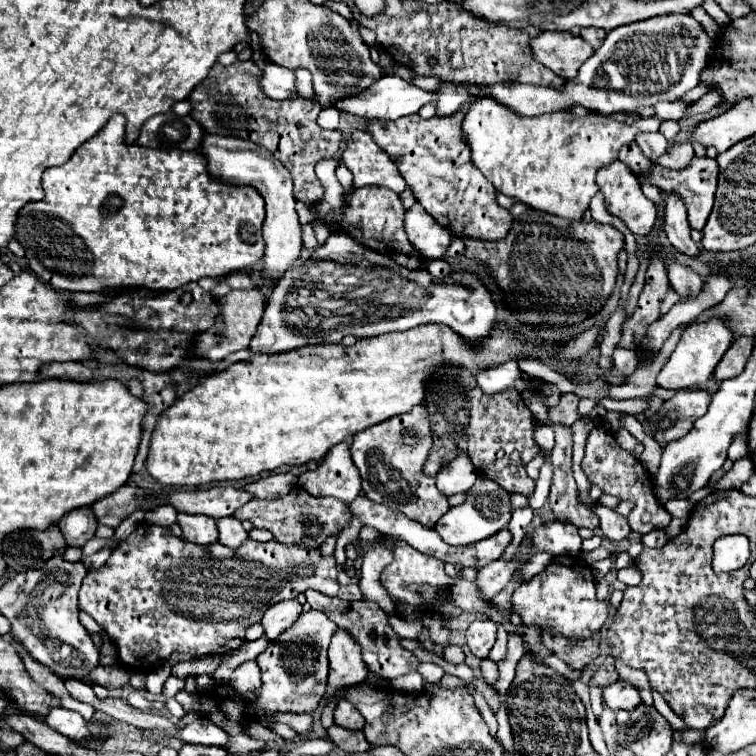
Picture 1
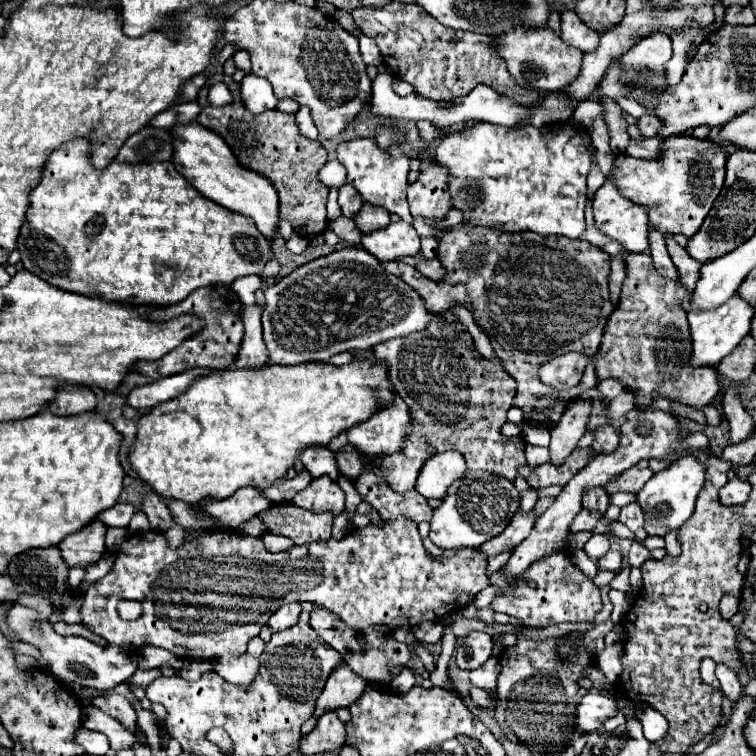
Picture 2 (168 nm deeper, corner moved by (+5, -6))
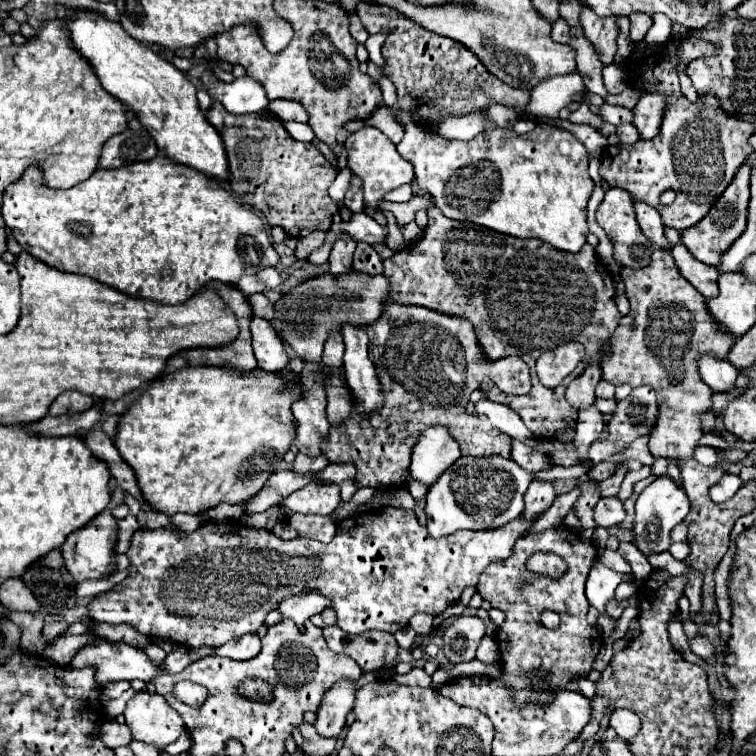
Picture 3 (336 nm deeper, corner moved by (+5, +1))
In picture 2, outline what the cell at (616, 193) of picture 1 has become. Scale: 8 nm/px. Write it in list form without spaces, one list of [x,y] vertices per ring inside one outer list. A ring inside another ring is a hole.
[[[606,181],[596,191],[594,221],[604,235],[622,243],[626,253],[642,253],[648,249],[646,209],[620,197],[612,181]]]

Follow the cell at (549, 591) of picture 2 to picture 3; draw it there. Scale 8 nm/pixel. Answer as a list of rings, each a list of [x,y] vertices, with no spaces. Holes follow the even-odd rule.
[[[558,526],[520,538],[512,554],[504,558],[504,562],[494,562],[480,576],[478,582],[480,596],[488,600],[492,608],[498,608],[506,614],[506,622],[496,632],[502,664],[500,680],[508,686],[508,690],[512,690],[512,700],[516,702],[516,706],[522,706],[524,702],[552,702],[552,698],[560,692],[560,688],[566,688],[572,680],[590,672],[598,656],[598,638],[602,648],[602,636],[598,636],[598,630],[590,628],[586,622],[590,604],[584,594],[586,576],[596,556],[598,556],[596,548],[592,546],[592,542],[582,540],[580,532],[566,530],[566,526]],[[536,552],[558,554],[560,558],[564,558],[568,570],[556,580],[532,574],[526,568],[526,560]],[[524,580],[532,584],[524,590],[518,590],[518,584]],[[544,610],[560,614],[560,628],[546,630],[540,624],[540,614]]]

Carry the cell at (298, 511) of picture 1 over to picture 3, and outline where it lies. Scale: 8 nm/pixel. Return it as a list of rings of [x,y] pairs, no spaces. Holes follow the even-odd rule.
[[[292,514],[290,516],[290,526],[298,530],[300,536],[320,540],[320,542],[330,542],[336,532],[336,524],[332,522],[330,516],[314,516],[314,514]]]

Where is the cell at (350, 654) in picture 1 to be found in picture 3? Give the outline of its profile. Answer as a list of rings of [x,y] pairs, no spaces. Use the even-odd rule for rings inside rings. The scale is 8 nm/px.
[[[340,680],[336,682],[340,686],[332,686],[318,708],[318,720],[314,722],[314,728],[322,736],[338,736],[344,728],[346,714],[352,710],[356,700],[356,682],[352,680]]]

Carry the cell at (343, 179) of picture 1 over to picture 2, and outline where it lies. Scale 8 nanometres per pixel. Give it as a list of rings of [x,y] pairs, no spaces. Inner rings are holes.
[[[342,185],[340,187],[340,197],[338,197],[338,203],[342,207],[342,213],[352,217],[362,209],[364,201],[360,197],[360,193],[356,193],[356,189],[352,189],[352,185]]]

